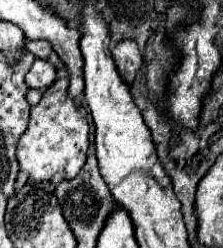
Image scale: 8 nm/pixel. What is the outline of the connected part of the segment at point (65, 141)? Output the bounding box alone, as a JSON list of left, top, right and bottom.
[17,79,87,181]

